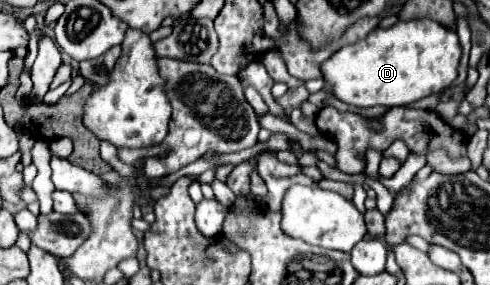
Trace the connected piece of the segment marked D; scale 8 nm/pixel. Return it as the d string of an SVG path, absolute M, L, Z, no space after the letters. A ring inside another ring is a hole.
M419 18L409 22L399 20L391 28L375 28L373 32L369 32L369 36L357 40L357 44L341 46L329 60L321 64L321 74L323 74L323 82L331 88L335 98L339 98L345 104L361 106L361 108L381 104L393 108L393 106L405 106L417 102L425 96L445 90L457 78L459 58L461 58L461 46L455 32L441 28L439 22L429 18L423 20Z

